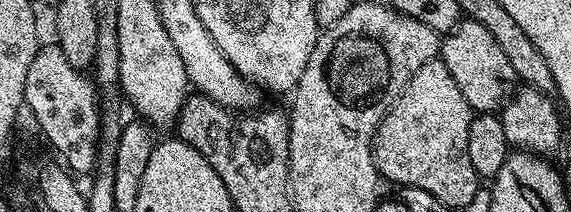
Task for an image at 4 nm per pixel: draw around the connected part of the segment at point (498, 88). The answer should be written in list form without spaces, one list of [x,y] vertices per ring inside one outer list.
[[[472,20],[460,21],[441,38],[439,58],[447,72],[451,72],[455,84],[459,84],[459,92],[463,92],[470,110],[474,112],[493,112],[504,107],[519,82],[515,68],[511,68],[511,60],[507,60],[503,48],[495,44],[495,36],[491,36],[483,24]]]

